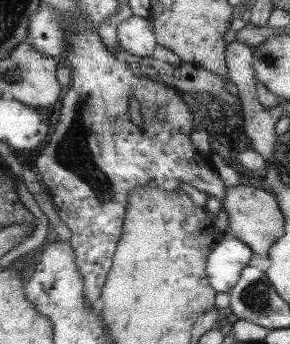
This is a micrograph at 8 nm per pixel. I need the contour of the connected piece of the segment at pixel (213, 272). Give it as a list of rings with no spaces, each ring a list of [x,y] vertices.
[[[237,237],[222,239],[208,258],[207,276],[215,292],[229,292],[249,264],[253,249]]]

